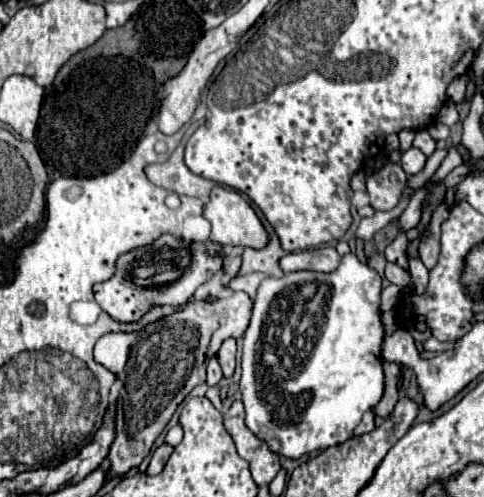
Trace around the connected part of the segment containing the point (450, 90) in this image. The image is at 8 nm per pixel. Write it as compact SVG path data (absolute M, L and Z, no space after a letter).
M465 76L455 78L447 88L447 96L449 100L458 103L465 98L467 81Z

